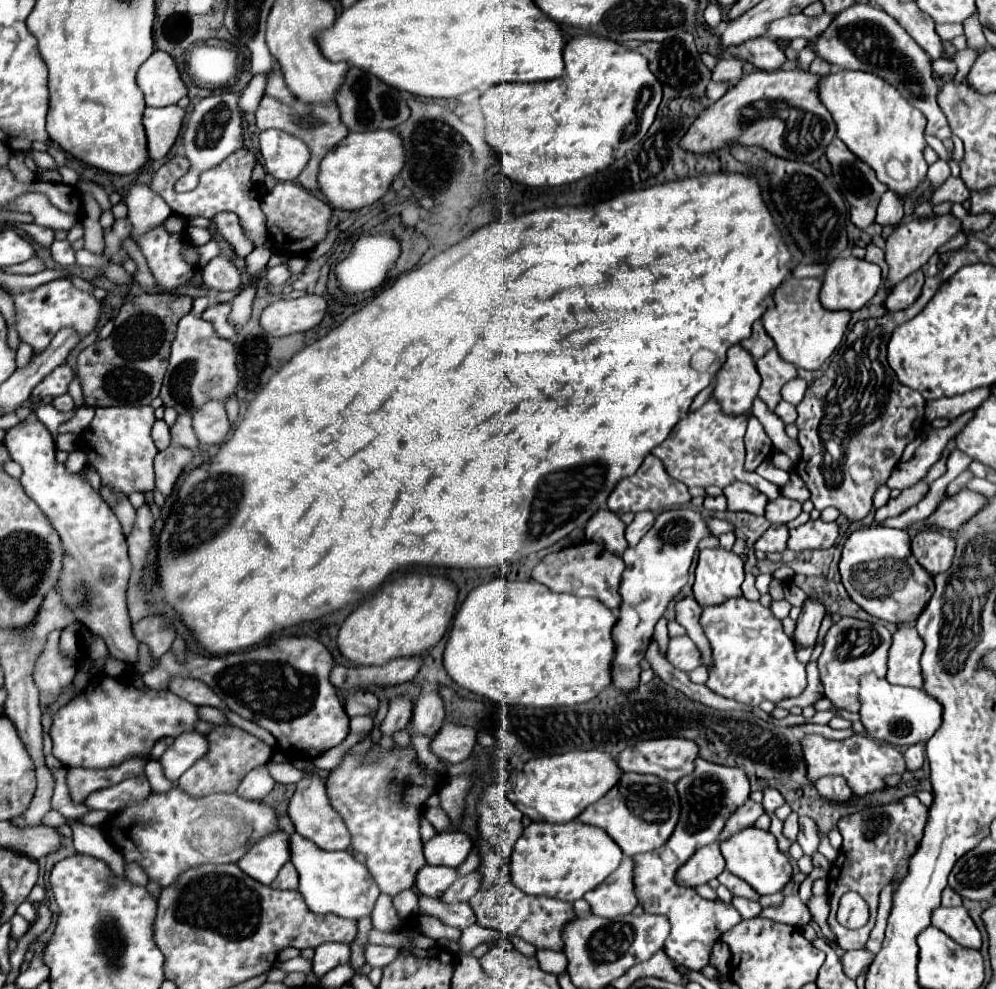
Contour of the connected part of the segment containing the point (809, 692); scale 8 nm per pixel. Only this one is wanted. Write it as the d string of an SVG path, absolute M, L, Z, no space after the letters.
M808 663L806 671L808 684L805 691L799 697L784 699L783 701L778 702L776 704L778 708L784 708L787 710L794 706L804 708L814 704L824 696L824 689L820 681L817 663Z

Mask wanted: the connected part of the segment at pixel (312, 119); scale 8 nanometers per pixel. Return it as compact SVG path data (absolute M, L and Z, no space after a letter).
M281 71L269 73L267 89L265 89L265 95L263 95L261 103L259 103L259 109L257 109L255 117L257 117L257 127L261 131L265 131L265 127L277 127L281 131L287 131L287 133L299 137L301 141L305 141L309 145L311 159L309 159L307 167L303 169L303 173L297 177L299 185L303 185L309 191L317 189L317 171L319 171L319 163L325 157L325 153L329 149L333 149L349 133L349 129L341 123L339 111L337 111L337 107L333 107L333 103L331 105L303 105L303 103L299 103L289 93Z

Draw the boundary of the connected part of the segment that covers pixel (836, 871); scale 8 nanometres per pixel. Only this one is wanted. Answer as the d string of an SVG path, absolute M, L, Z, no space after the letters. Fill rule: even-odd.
M911 795L897 803L863 809L851 817L843 817L837 823L839 833L843 835L843 845L841 845L841 853L835 859L835 863L831 865L829 877L827 877L829 879L829 901L831 901L829 925L831 925L833 933L837 935L837 945L843 951L865 949L869 933L875 927L879 893L883 891L885 885L897 887L897 883L901 883L901 879L907 875L909 859L913 857L913 851L917 851L917 843L921 843L921 835L923 835L927 819L929 819L929 807L925 807L917 797ZM847 891L857 891L871 909L869 923L855 931L843 927L837 921L839 899Z

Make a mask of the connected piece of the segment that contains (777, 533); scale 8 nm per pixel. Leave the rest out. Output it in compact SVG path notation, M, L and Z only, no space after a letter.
M771 525L763 533L763 537L755 543L755 549L765 551L767 555L783 553L787 549L787 541L789 541L789 527L787 525Z

